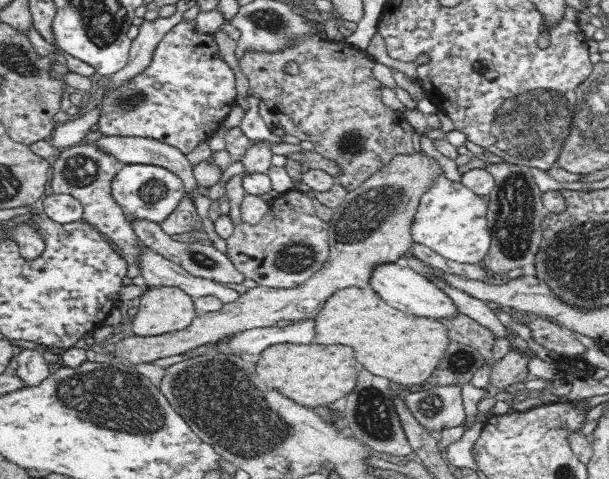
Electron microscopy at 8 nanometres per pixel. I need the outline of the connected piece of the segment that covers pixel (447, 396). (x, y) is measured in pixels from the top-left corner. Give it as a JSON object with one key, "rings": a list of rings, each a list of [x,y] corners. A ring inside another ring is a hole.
{"rings":[[[436,386],[429,390],[407,390],[403,400],[413,417],[430,432],[457,427],[466,419],[462,387]]]}

